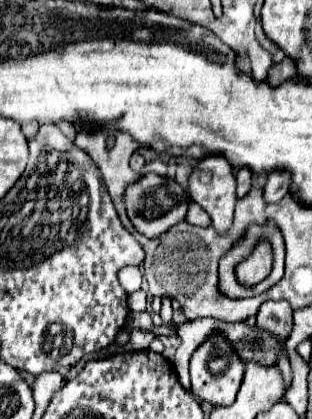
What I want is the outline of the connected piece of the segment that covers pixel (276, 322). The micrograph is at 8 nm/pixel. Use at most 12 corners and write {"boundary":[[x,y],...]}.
{"boundary":[[284,300],[258,308],[256,326],[286,342],[294,310]]}

